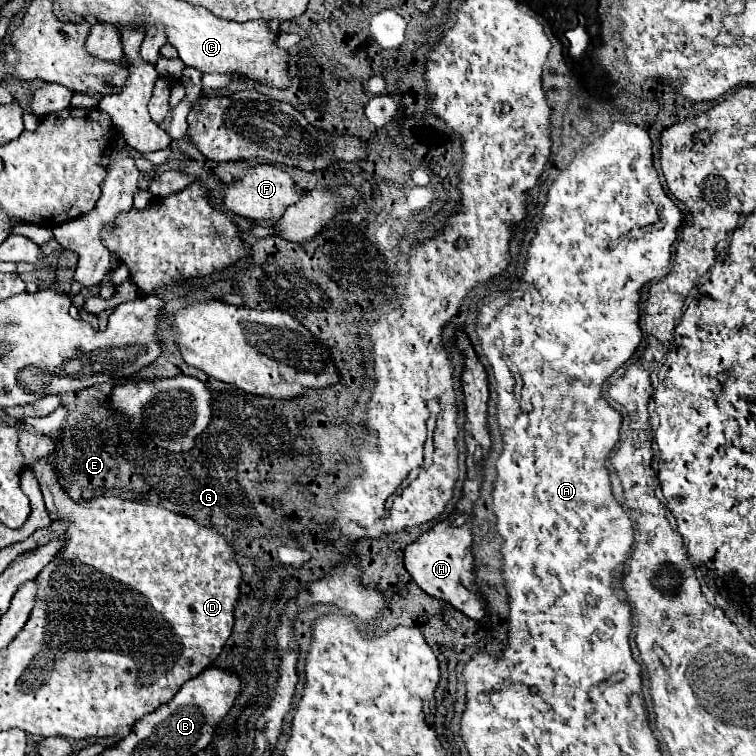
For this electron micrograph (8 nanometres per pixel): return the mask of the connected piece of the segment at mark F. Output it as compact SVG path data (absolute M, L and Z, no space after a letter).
M263 164L263 166L249 168L249 172L243 180L227 186L225 208L231 210L233 214L243 216L243 218L269 224L269 220L277 220L277 216L281 216L285 212L287 204L297 204L297 200L301 200L303 192L305 190L301 190L285 170L281 170L277 166Z

